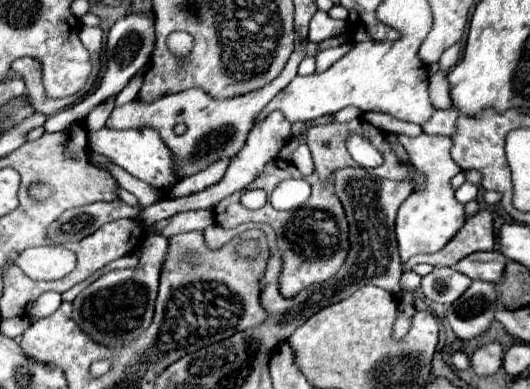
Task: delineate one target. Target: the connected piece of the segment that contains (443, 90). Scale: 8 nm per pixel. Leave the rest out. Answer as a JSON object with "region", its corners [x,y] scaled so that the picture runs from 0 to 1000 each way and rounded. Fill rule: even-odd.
{"region":[[[826,183],[811,198],[811,260],[823,280],[849,280],[849,239],[845,239],[845,203],[838,183]]]}

